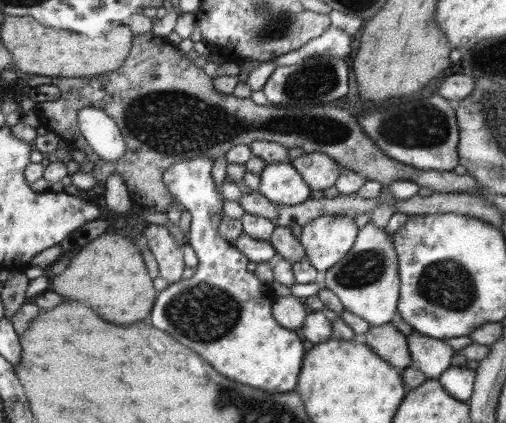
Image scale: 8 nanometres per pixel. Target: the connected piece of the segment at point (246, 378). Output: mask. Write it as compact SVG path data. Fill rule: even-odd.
M193 157L174 164L166 170L165 183L173 199L179 203L181 210L191 214L191 225L187 232L188 244L196 251L199 259L194 275L188 280L181 279L177 283L168 284L157 297L157 309L153 309L153 325L157 329L165 329L165 333L173 333L177 341L185 341L189 349L197 349L201 357L209 357L213 365L217 365L219 373L225 377L233 377L233 381L241 381L245 385L253 385L257 389L265 389L273 393L293 392L299 383L301 361L305 355L305 347L301 339L291 329L285 329L272 313L273 295L265 285L257 279L255 273L249 273L248 256L242 250L229 243L220 233L219 224L225 217L224 201L217 191L217 185L211 178L214 161L207 157Z

